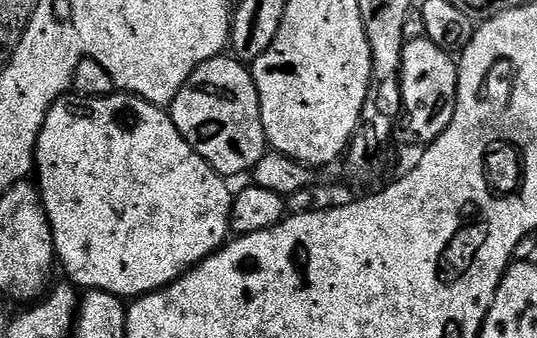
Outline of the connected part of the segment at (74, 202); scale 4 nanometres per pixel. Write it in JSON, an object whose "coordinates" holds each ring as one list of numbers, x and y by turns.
{"coordinates":[[117,91,109,97,77,97,65,95,50,107,46,115,46,123,42,123,42,131,38,135,36,144,36,164,34,177,38,182,40,198,52,228,52,245,56,249,56,261,64,268,64,273,71,284,81,290,101,289,112,293,121,299,135,299,146,293,153,293,165,289,174,283,184,272,205,261,211,253,217,253,229,240,230,211,232,210,233,190,228,190,229,182,220,176,198,151,186,143,186,139,174,127,171,116,161,106,151,105,141,97,133,97,130,93]]}

